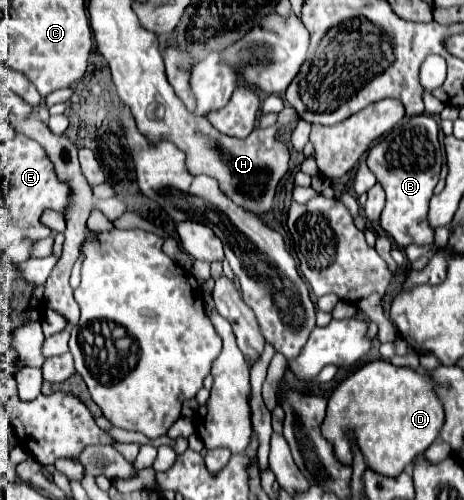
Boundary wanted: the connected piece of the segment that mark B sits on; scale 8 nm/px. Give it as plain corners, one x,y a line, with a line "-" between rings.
427,114
407,118
387,132
367,154
367,166
387,192
387,204
379,216
379,226
399,248
407,248
409,244
431,244
435,240
435,230
429,224
427,212
443,162
437,130
437,122

